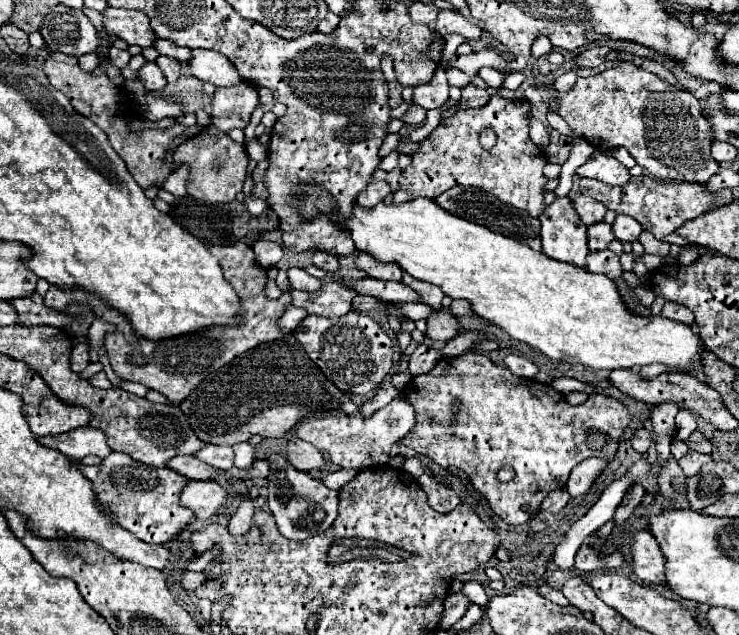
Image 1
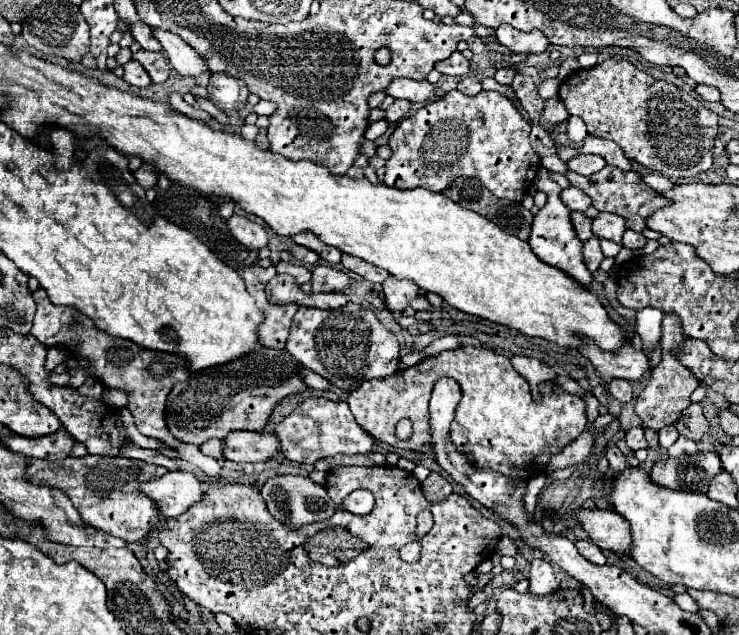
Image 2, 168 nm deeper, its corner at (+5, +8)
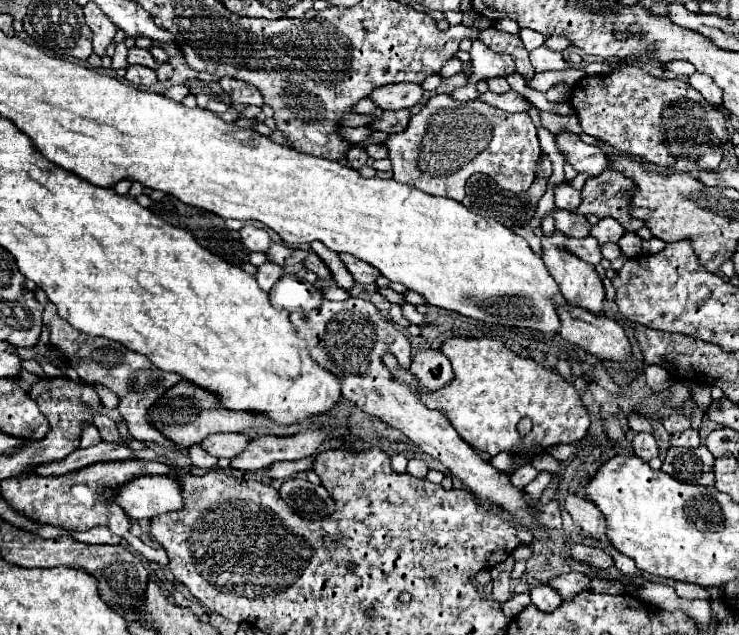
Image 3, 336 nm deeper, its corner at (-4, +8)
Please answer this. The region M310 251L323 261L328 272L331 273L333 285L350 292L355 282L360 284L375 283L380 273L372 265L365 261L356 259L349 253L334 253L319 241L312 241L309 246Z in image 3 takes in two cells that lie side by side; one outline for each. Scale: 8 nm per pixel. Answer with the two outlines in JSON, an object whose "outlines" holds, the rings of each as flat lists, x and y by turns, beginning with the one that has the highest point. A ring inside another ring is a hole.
{"outlines":[[[312,241,309,249,310,251,314,251,321,261,323,261,325,266,328,267,333,285,345,289,347,292,350,292,353,289,356,281,353,280,353,276,351,276,347,267,343,266,338,253,331,252,331,249,328,249,319,241]],[[339,253,339,258,343,266,347,267,349,273,351,273,351,276,353,276,353,280,357,283,373,284,380,275,379,271,375,269,375,267,368,265,365,261,356,259,349,253]]]}

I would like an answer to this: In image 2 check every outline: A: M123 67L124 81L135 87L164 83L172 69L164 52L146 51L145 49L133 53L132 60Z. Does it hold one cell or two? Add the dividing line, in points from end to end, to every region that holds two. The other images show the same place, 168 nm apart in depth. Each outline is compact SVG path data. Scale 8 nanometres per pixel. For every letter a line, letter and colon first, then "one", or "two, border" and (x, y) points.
A: two, border (132, 58), (143, 67), (153, 83)

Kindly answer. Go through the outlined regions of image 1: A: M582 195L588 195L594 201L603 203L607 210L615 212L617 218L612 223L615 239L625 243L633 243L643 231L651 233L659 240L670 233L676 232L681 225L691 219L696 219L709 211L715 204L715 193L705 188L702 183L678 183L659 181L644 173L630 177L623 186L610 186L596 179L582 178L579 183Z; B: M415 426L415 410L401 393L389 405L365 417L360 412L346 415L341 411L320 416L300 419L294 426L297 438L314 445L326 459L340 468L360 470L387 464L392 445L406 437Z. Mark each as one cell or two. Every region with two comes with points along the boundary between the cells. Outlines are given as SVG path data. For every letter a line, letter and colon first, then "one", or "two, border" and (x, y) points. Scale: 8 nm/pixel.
A: two, border (617, 214), (627, 214), (634, 218), (643, 230)
B: one

